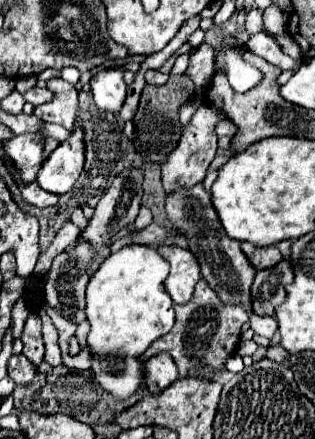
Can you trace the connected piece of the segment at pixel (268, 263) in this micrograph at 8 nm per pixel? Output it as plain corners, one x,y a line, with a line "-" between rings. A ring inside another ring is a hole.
243,242
243,244
241,244
241,250
245,252
245,256
249,258
249,262
251,262
257,270
271,268
271,266
275,266
277,262
281,262
281,258
283,258
277,246
267,246
265,250
257,250
257,246
249,246
249,242

